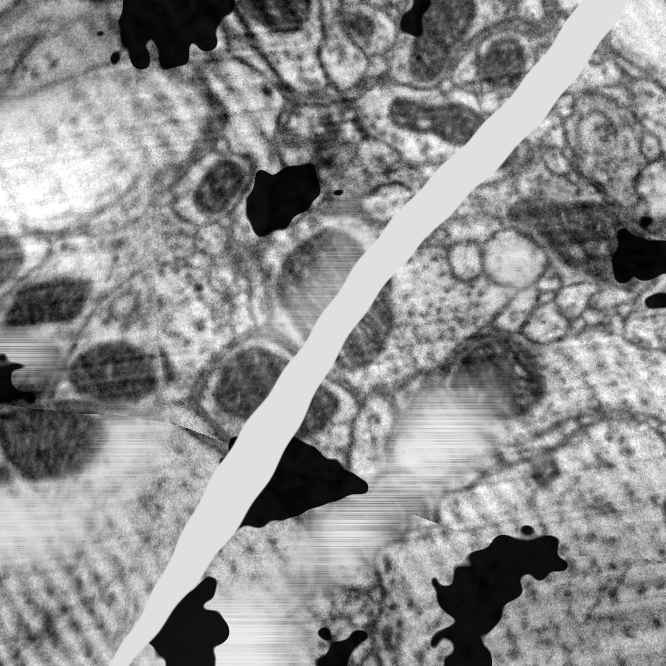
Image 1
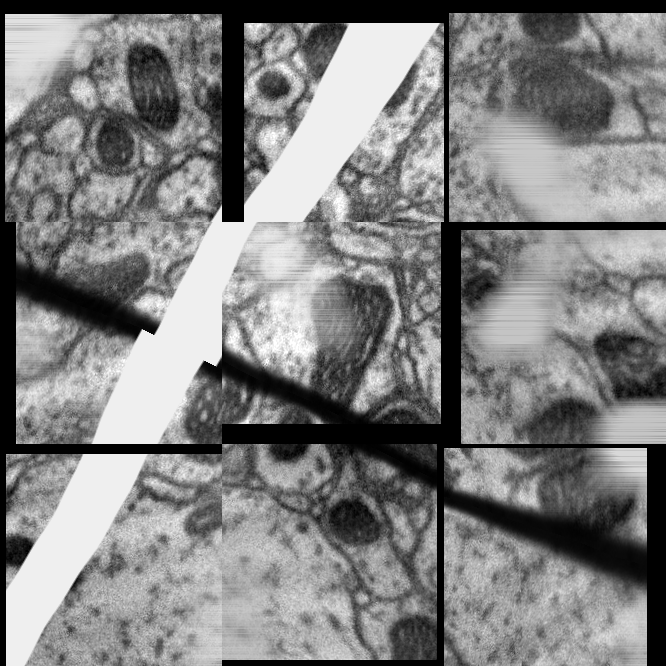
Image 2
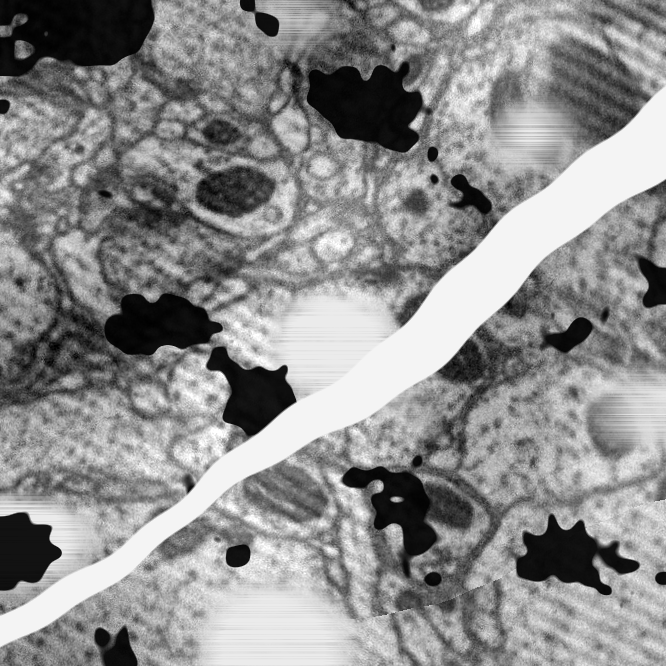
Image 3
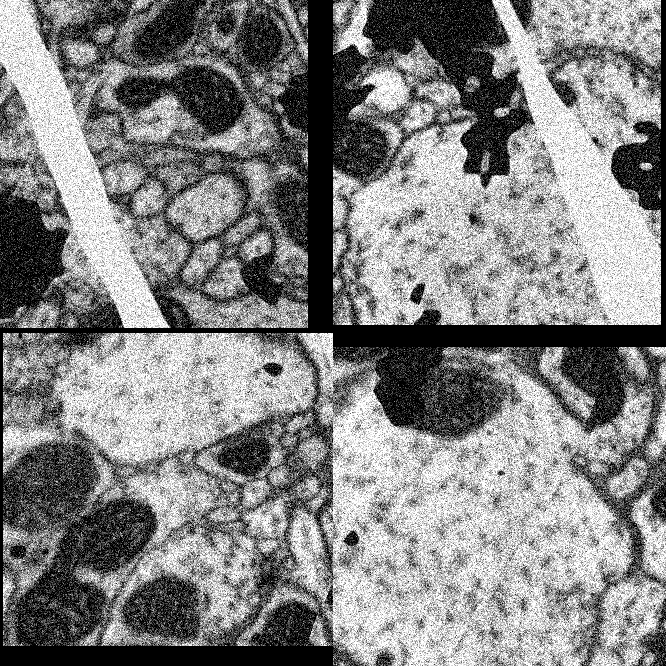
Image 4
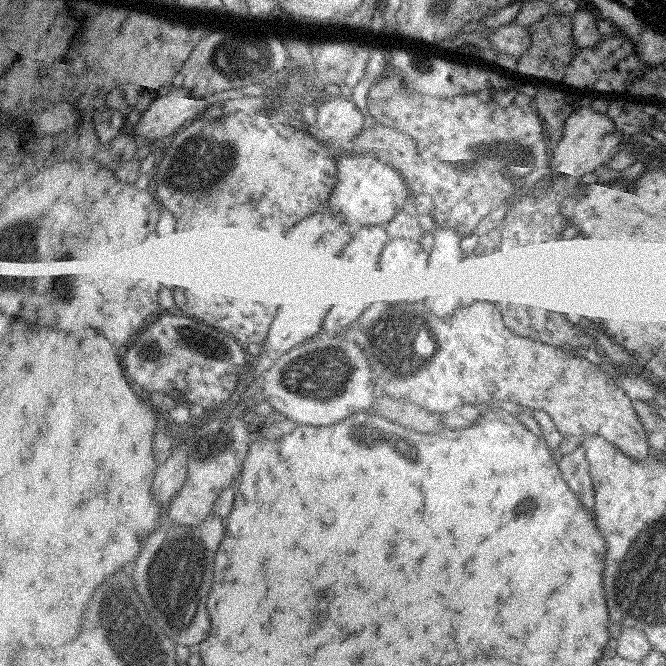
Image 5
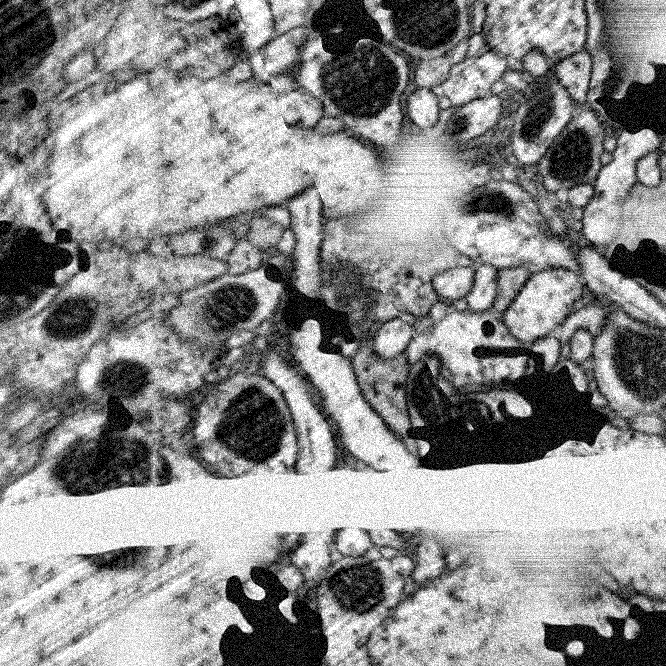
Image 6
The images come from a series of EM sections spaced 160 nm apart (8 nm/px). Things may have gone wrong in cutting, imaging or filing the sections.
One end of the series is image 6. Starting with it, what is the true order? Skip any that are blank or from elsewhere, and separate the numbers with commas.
6, 4, 1, 2, 5, 3

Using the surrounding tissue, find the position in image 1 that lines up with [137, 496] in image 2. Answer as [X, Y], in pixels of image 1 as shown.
[596, 446]

